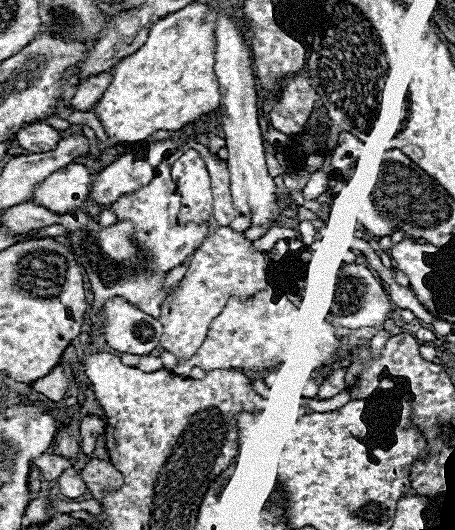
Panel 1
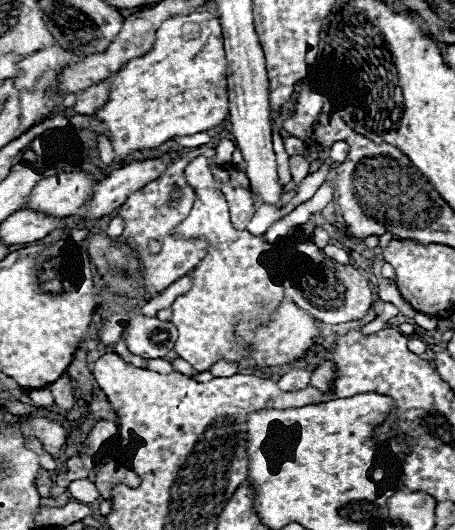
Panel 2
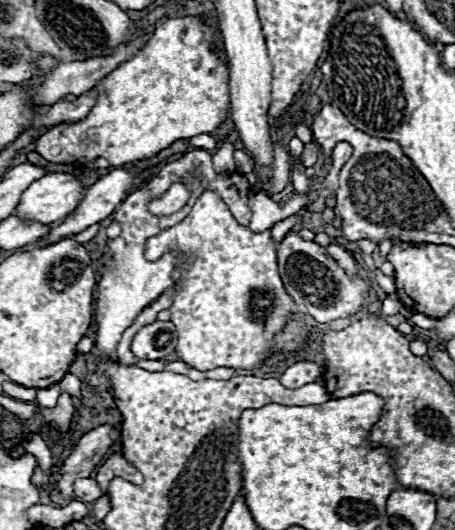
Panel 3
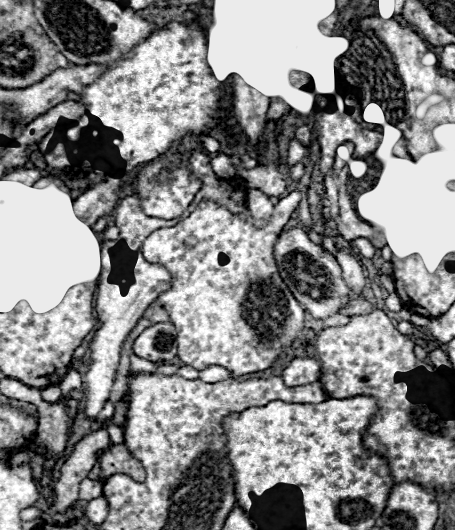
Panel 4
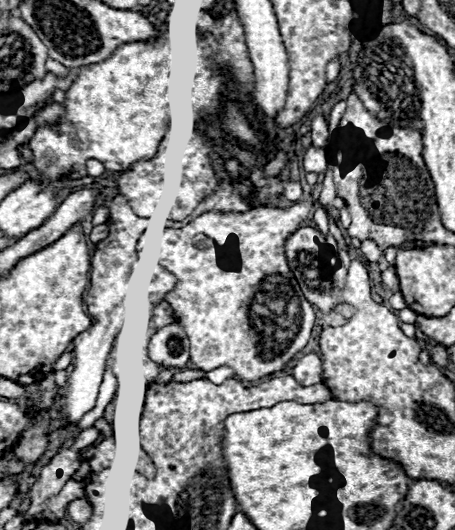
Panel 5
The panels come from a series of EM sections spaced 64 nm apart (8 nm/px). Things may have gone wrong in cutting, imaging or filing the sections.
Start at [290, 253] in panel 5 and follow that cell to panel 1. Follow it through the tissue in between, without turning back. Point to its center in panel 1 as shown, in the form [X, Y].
[347, 296]

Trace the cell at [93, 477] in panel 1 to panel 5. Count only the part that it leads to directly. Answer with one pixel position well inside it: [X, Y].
[107, 455]

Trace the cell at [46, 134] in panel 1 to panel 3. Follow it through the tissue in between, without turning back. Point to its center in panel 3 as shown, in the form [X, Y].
[177, 87]

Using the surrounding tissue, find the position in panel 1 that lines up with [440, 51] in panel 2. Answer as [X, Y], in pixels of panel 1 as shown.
[448, 54]

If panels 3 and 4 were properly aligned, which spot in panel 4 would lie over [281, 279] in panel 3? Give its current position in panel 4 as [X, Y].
[281, 279]

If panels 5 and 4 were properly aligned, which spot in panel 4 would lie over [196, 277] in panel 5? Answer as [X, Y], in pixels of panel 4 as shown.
[185, 276]

